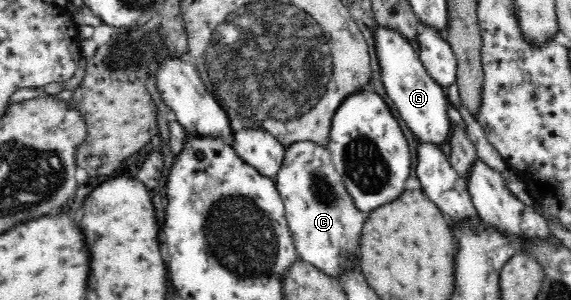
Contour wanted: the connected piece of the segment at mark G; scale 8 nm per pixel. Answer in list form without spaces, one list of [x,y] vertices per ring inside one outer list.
[[[376,27],[376,51],[381,67],[381,78],[388,98],[394,104],[400,119],[422,145],[436,145],[448,154],[448,141],[453,133],[449,117],[449,101],[442,90],[428,75],[419,54],[399,33]]]

